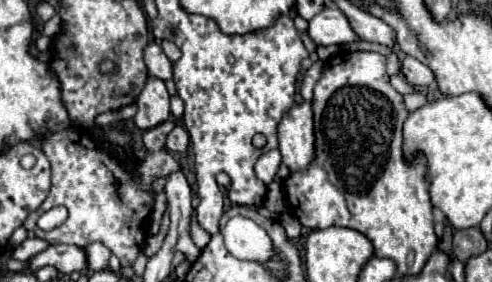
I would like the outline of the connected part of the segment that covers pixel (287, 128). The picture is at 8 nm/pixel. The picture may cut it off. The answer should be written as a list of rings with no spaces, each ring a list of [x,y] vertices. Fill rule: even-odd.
[[[302,102],[290,108],[278,126],[278,150],[290,172],[304,172],[316,158],[312,106]]]

